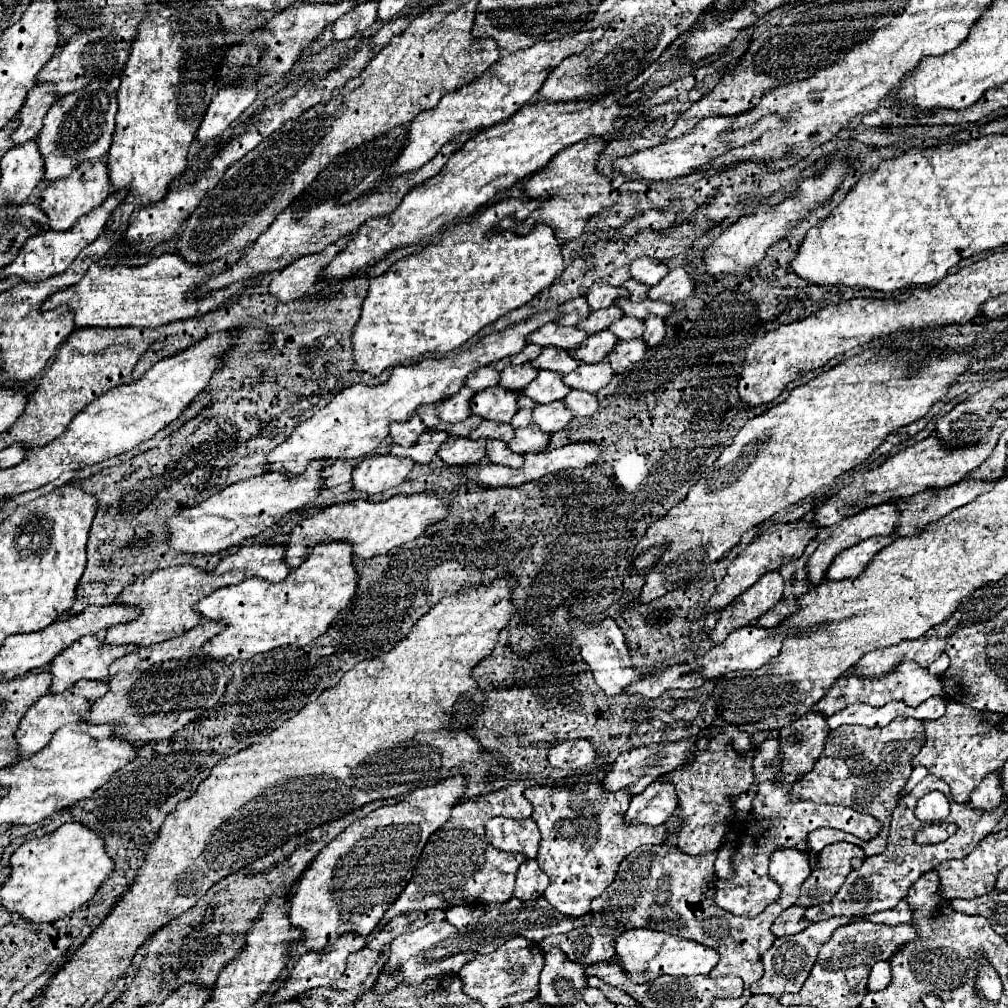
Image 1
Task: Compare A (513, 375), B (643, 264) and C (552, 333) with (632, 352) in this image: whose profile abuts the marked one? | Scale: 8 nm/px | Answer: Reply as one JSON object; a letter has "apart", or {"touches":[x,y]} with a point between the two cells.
{"A":"apart","B":"apart","C":"apart"}

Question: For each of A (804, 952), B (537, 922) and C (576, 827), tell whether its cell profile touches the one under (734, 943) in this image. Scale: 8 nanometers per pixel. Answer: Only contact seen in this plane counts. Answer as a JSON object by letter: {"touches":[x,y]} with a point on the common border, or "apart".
{"A":{"touches":[763,967]},"B":{"touches":[578,927]},"C":{"touches":[617,871]}}

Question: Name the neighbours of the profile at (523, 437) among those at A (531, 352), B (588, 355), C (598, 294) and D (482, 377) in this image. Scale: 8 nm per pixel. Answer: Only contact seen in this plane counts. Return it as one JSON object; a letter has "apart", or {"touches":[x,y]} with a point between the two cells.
{"A":"apart","B":"apart","C":"apart","D":"apart"}

